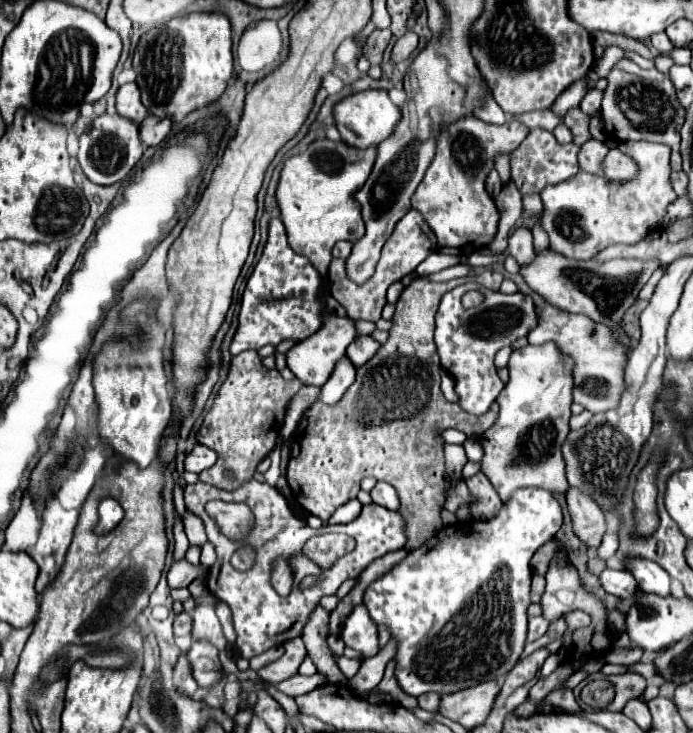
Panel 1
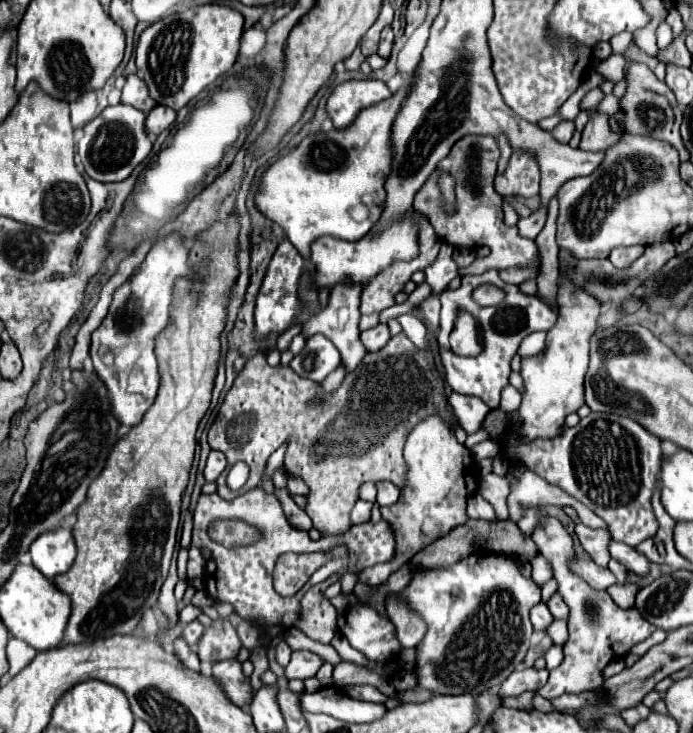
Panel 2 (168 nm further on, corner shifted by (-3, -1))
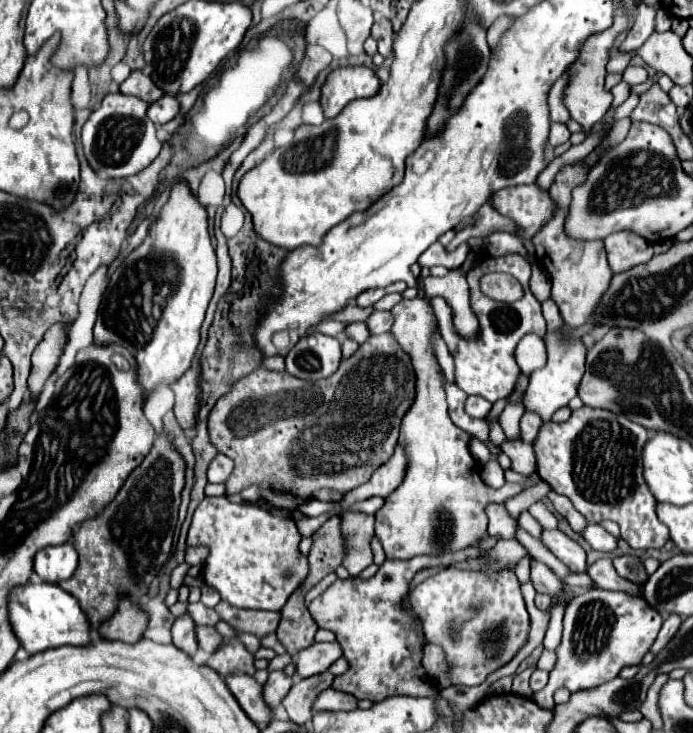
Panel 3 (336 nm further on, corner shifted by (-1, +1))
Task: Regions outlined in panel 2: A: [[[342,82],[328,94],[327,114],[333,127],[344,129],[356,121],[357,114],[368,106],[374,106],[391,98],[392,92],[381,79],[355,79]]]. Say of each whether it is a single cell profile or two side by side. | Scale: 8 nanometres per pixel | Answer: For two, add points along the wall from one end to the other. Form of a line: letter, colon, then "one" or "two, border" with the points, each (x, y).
A: one

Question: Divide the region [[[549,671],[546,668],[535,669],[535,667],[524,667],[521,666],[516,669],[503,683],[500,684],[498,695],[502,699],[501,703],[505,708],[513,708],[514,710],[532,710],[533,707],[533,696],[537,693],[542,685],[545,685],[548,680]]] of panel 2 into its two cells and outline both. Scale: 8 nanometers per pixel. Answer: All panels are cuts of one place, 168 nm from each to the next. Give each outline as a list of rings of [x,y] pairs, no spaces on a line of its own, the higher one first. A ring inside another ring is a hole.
[[[521,666],[500,684],[498,695],[503,699],[509,696],[518,697],[527,690],[537,693],[547,683],[548,675],[546,668],[537,670],[535,667]]]
[[[527,690],[522,692],[518,697],[506,697],[503,698],[501,703],[505,708],[513,708],[514,710],[532,710],[533,707],[533,696],[535,692],[531,692],[531,690]]]

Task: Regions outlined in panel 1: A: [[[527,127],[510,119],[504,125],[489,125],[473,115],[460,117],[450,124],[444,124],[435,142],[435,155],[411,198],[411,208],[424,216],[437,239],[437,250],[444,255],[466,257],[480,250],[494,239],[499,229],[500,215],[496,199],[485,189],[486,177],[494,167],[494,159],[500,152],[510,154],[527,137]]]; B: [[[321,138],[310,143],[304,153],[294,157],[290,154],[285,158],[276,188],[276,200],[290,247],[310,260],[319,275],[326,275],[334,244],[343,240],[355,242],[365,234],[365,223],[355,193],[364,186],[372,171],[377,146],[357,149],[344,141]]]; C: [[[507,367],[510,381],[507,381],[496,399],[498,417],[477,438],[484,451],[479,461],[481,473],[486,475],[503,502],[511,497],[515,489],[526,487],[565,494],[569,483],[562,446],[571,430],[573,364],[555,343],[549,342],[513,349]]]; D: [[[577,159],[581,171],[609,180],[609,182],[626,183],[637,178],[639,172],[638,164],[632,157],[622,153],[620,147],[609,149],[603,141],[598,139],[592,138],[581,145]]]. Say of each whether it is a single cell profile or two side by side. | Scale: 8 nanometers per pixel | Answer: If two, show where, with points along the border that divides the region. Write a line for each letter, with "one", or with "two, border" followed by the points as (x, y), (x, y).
A: one
B: one
C: one
D: two, border (609, 149), (602, 163), (607, 179)

